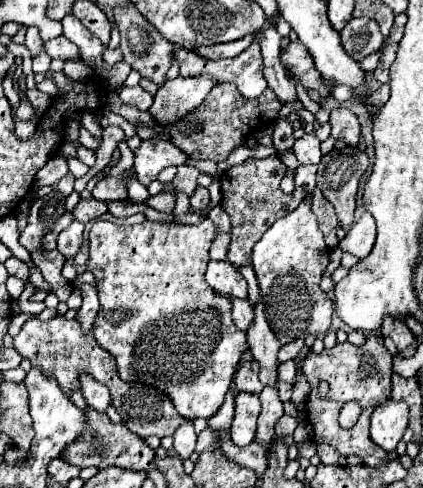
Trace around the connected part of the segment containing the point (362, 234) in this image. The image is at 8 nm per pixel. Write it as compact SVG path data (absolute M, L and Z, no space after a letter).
M365 212L357 222L351 224L345 238L339 242L339 248L345 252L351 252L357 258L369 256L373 244L375 244L375 220Z

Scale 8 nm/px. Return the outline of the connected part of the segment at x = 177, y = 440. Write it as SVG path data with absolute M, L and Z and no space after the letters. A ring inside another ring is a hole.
M191 420L185 422L181 428L177 428L173 434L173 448L181 460L187 460L191 456L191 452L195 450L195 442L197 442L197 434L193 430Z

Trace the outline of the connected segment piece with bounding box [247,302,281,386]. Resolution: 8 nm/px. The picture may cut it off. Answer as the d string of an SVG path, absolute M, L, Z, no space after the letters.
M261 302L255 306L255 320L253 326L247 330L247 342L253 358L261 364L259 372L261 382L265 386L277 386L277 366L279 366L277 352L281 348L281 342L271 332Z

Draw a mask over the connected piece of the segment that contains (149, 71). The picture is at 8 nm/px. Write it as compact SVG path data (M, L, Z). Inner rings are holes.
M127 2L125 6L113 8L113 24L115 24L115 28L117 28L119 34L121 34L121 46L119 46L119 48L123 50L125 62L129 62L129 66L135 68L141 76L151 78L157 86L163 86L163 82L165 82L165 72L167 72L169 66L173 64L171 52L173 52L173 48L177 48L177 46L173 46L171 42L167 42L167 40L157 32L157 28L155 28L153 24L149 24L149 22L143 18L143 14L141 14L131 2Z

